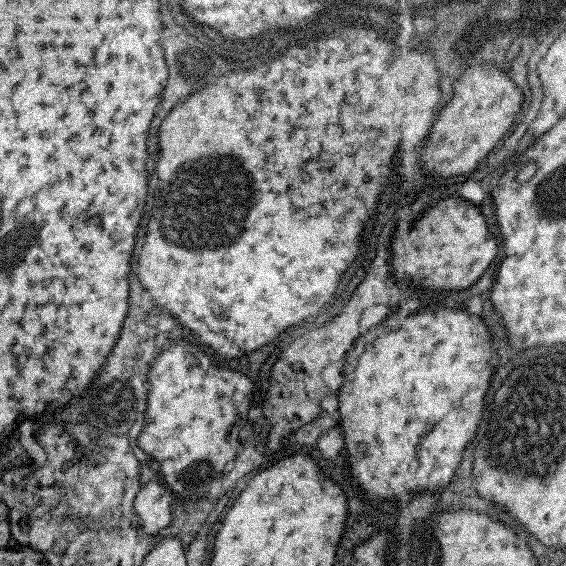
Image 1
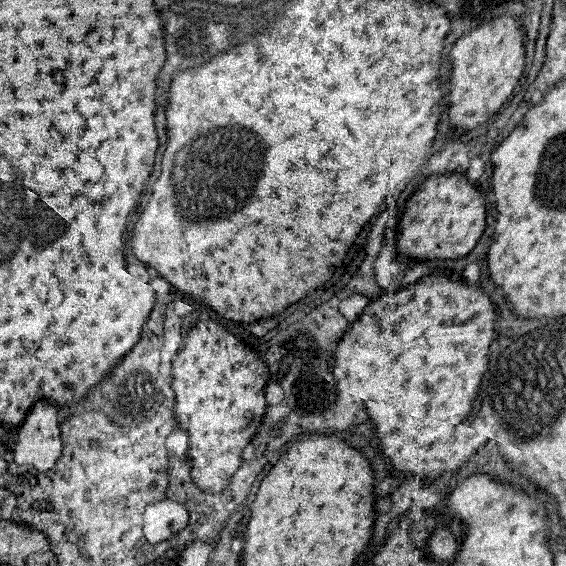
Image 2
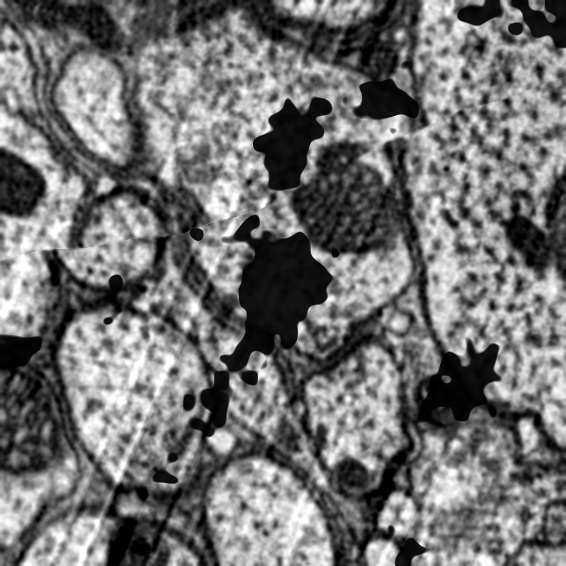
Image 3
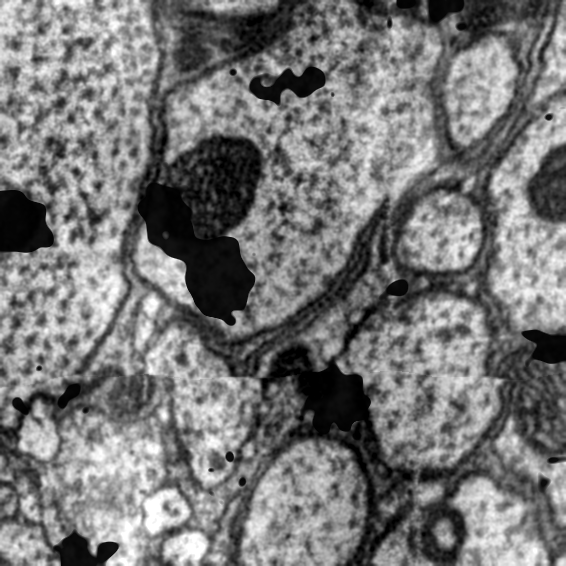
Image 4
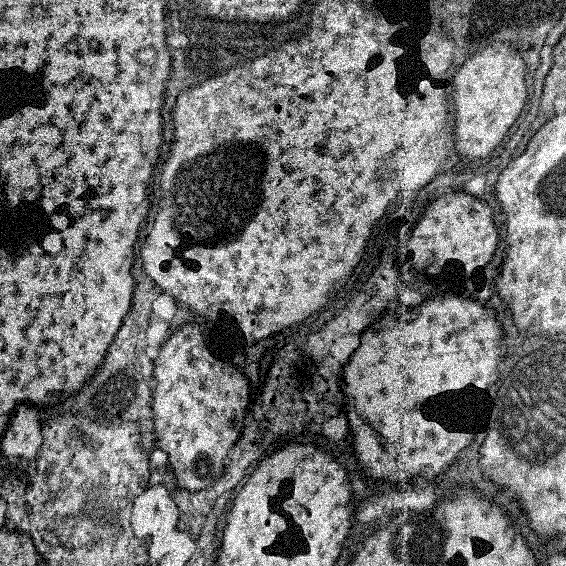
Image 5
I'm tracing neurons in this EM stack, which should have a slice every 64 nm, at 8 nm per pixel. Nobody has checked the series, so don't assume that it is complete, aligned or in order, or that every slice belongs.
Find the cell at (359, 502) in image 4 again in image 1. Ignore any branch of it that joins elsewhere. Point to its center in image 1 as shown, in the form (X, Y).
(276, 551)

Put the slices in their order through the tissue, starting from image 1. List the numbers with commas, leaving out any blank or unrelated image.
1, 3, 5, 4, 2

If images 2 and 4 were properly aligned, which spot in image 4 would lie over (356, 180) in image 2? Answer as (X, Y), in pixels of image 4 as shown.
(356, 188)

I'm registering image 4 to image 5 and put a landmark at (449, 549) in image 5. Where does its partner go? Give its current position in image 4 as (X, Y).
(463, 548)

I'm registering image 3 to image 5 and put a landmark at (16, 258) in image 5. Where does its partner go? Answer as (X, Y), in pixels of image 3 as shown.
(536, 262)

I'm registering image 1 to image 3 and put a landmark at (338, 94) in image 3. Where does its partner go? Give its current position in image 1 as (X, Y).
(240, 98)

